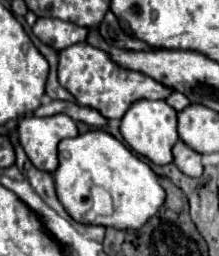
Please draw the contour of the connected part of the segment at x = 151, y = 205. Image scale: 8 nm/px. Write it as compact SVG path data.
M88 131L84 135L62 139L58 145L60 165L54 171L56 193L62 201L64 209L76 219L82 221L86 211L92 209L90 187L104 187L114 199L114 215L98 217L96 225L114 227L114 229L140 229L150 217L160 211L164 203L164 189L158 181L158 175L144 163L138 155L134 155L124 143L114 139L106 131Z

